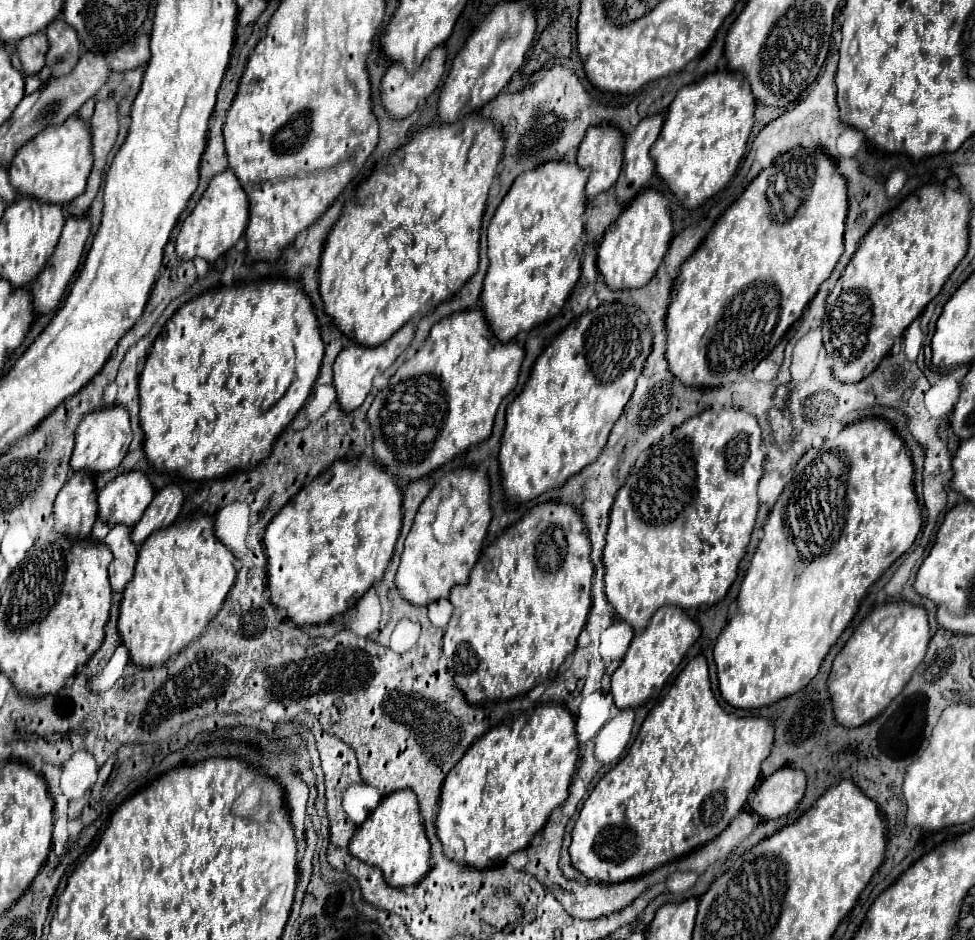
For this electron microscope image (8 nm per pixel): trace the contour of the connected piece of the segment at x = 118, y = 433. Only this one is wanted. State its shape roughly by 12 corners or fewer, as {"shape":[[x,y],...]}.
{"shape":[[125,406],[85,414],[73,470],[121,464],[133,432]]}

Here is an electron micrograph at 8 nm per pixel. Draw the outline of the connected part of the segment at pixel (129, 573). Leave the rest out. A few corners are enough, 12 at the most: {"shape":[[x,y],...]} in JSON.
{"shape":[[113,526],[105,544],[113,552],[111,588],[123,592],[133,578],[137,546],[131,526]]}

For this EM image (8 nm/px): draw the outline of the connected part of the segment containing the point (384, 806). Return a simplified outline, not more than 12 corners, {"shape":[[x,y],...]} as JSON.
{"shape":[[415,792],[383,798],[349,852],[389,886],[431,870]]}

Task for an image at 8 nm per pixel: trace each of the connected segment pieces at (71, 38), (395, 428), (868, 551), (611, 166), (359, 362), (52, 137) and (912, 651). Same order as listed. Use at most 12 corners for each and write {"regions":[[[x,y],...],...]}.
{"regions":[[[59,16],[47,26],[47,64],[69,74],[81,54],[75,30]],[[441,318],[373,400],[409,482],[491,436],[525,350]],[[889,420],[805,452],[713,650],[805,688],[923,524]],[[591,126],[577,164],[589,170],[585,194],[609,190],[623,166],[619,126]],[[407,322],[375,348],[351,344],[333,366],[345,412],[363,404],[373,378],[411,344]],[[73,114],[19,148],[19,194],[67,204],[83,194],[91,128]],[[877,604],[833,660],[837,722],[879,716],[923,662],[923,606]]]}

